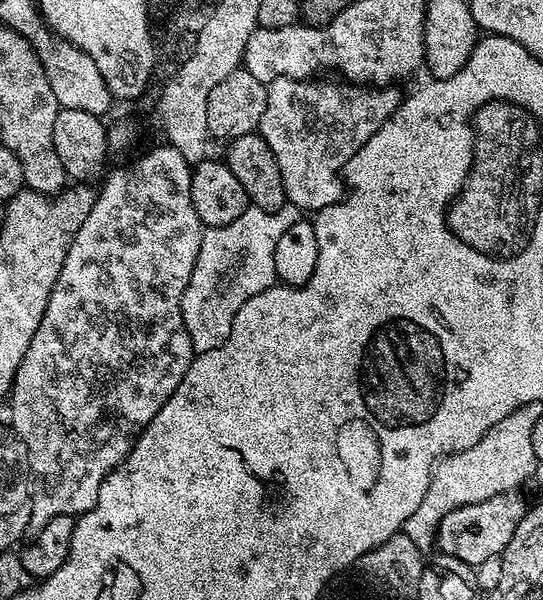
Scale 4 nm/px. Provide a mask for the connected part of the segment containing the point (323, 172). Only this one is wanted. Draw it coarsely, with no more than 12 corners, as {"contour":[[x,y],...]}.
{"contour":[[276,78],[259,135],[315,214],[399,106],[397,87]]}

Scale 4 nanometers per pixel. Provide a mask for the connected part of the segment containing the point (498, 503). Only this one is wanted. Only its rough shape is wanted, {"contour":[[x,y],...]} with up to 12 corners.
{"contour":[[519,491],[450,510],[441,553],[473,566],[501,555],[522,522]]}

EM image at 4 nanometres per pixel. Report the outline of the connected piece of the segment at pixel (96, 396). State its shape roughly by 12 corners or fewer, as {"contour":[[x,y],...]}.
{"contour":[[113,170],[12,383],[27,535],[94,510],[178,390],[204,225]]}

